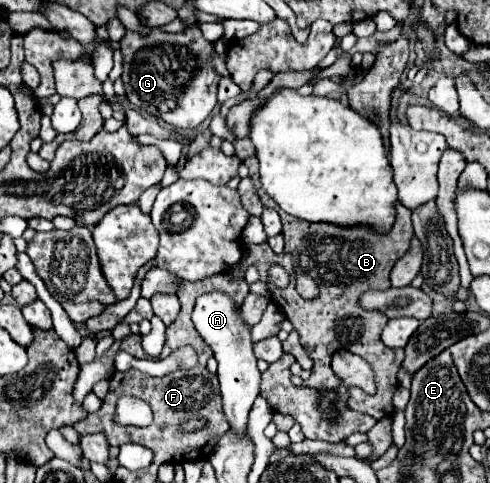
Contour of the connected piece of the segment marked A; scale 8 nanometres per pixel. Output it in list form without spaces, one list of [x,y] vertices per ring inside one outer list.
[[[217,290],[201,294],[195,300],[193,324],[199,336],[205,340],[205,344],[213,350],[213,358],[219,364],[217,378],[221,384],[223,412],[229,420],[229,426],[241,434],[247,428],[247,416],[255,398],[259,396],[259,384],[261,384],[261,372],[257,368],[257,358],[253,354],[251,326],[243,322],[239,304],[231,296]]]

